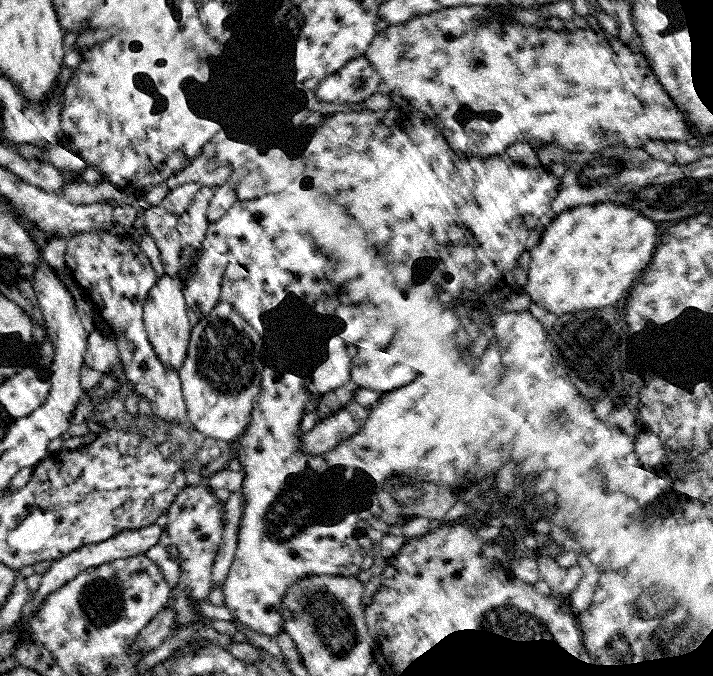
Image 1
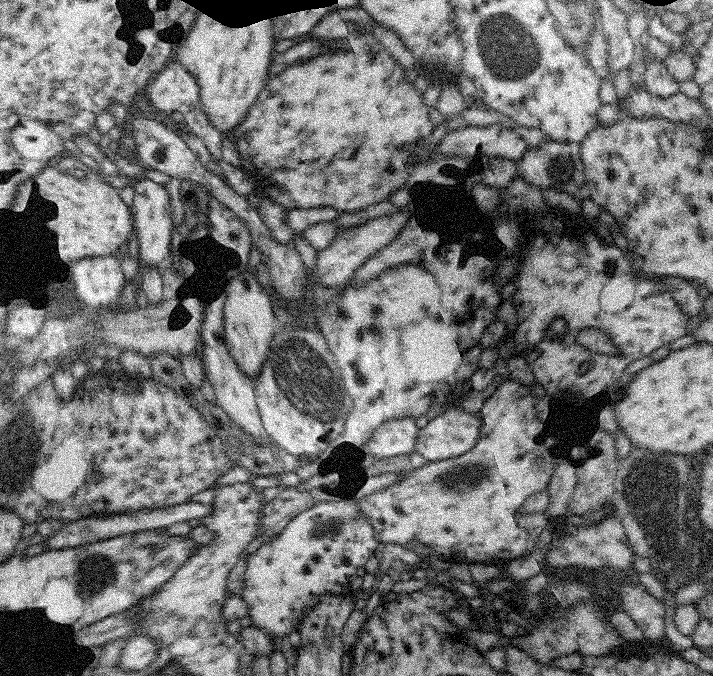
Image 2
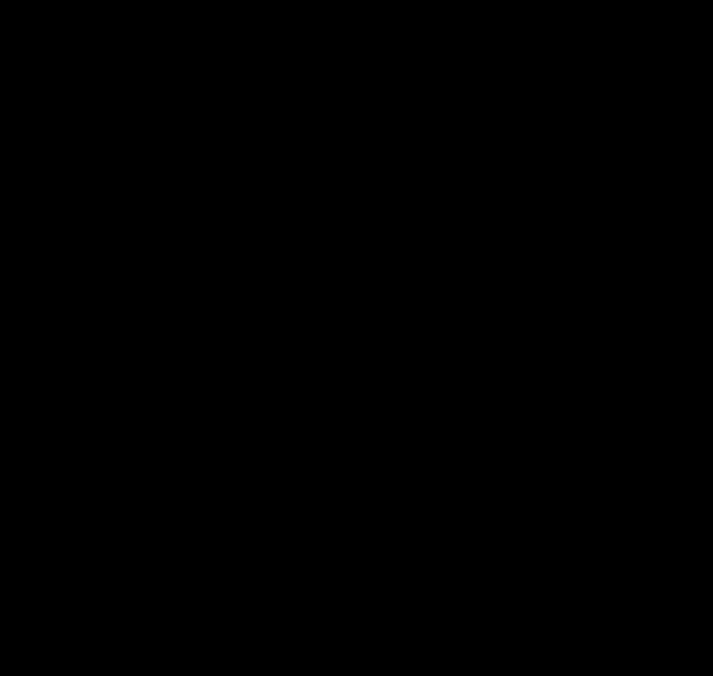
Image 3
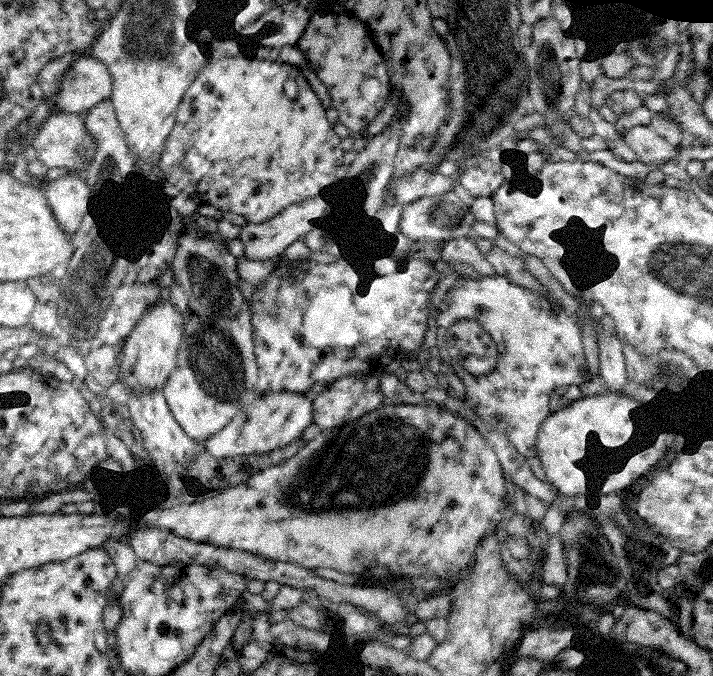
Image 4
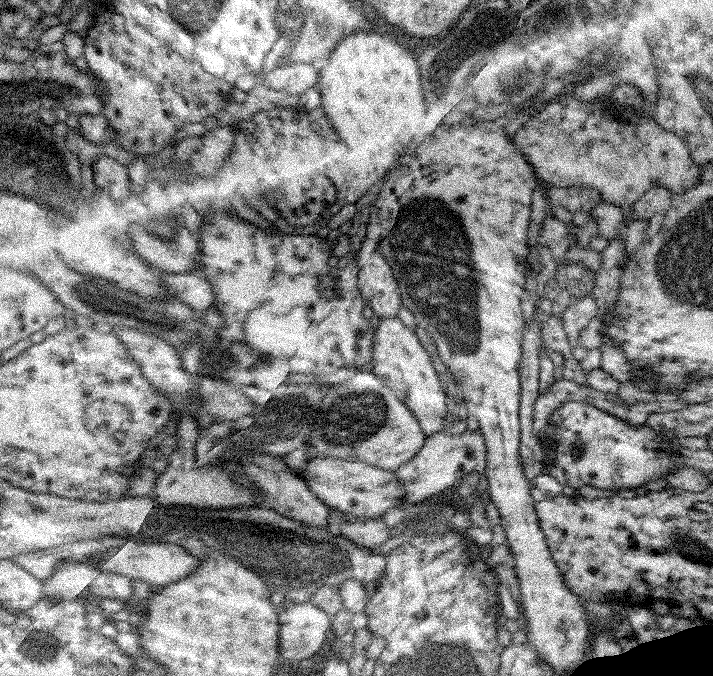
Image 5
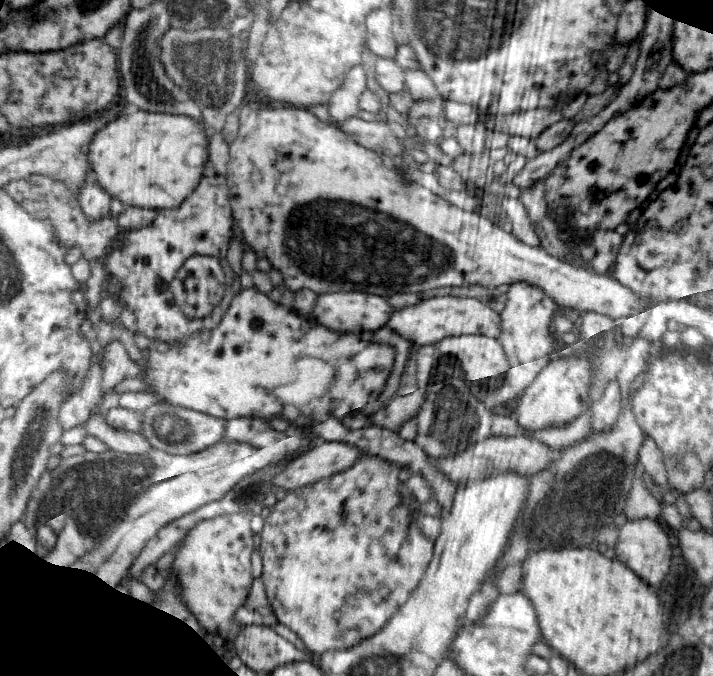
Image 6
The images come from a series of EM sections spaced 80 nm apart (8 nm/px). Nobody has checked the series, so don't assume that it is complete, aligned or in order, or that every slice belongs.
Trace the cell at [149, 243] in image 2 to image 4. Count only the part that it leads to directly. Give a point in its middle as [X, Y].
[70, 198]

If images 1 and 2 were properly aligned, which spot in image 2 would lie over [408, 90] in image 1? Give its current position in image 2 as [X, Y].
[606, 203]

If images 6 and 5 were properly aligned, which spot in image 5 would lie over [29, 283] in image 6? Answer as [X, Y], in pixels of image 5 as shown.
[201, 37]

